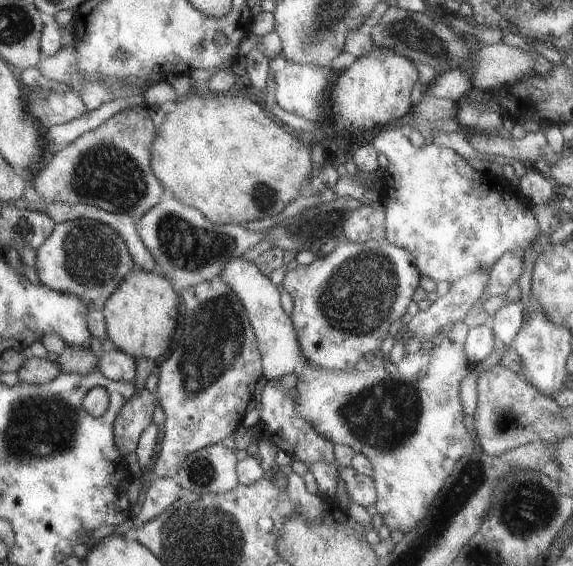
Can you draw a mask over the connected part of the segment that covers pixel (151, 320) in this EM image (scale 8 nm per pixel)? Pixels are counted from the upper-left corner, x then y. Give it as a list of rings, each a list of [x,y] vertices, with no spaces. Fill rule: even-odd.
[[[130,270],[116,289],[104,300],[101,312],[105,323],[105,337],[110,339],[115,347],[136,359],[156,361],[168,351],[168,342],[172,339],[176,313],[178,313],[178,294],[173,290],[170,281],[154,272]]]

